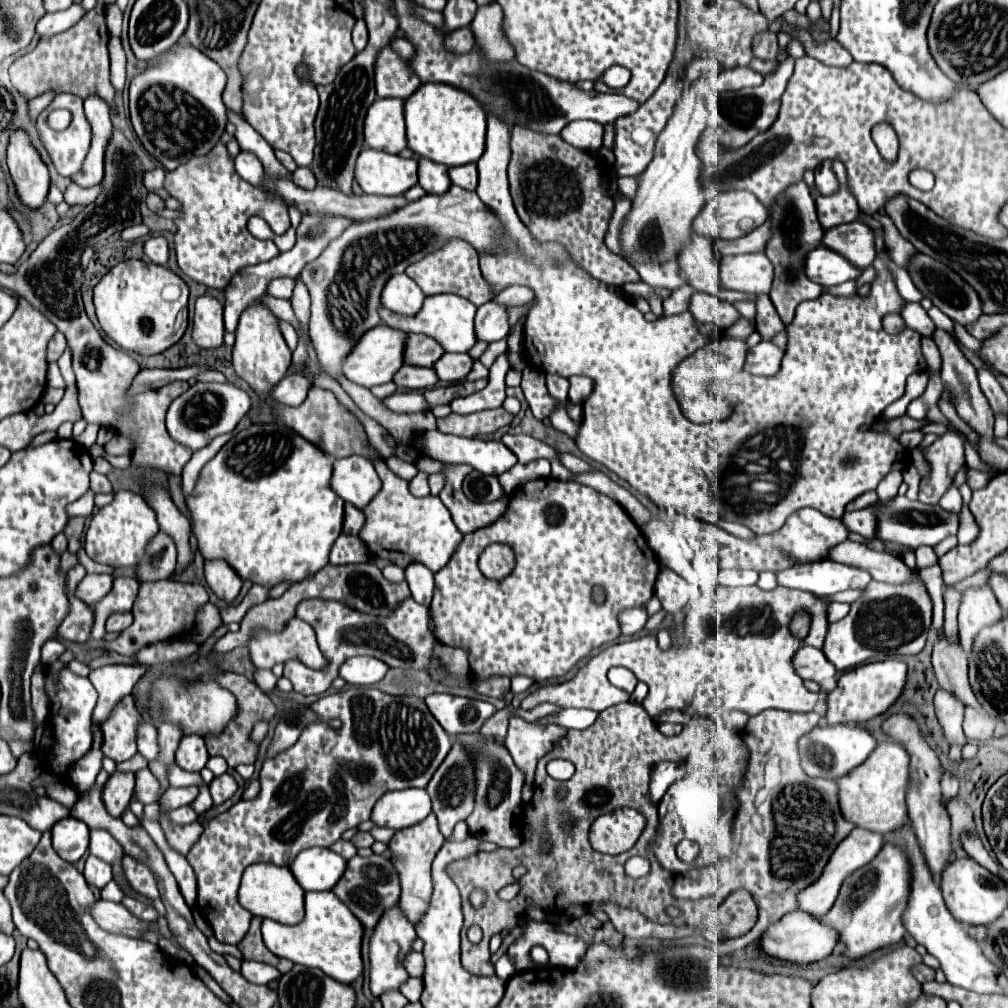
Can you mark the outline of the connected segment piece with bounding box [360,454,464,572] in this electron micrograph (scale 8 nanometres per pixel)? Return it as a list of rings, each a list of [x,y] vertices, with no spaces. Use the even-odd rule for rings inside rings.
[[[380,454],[374,456],[372,464],[382,480],[382,490],[380,496],[376,496],[376,500],[372,500],[368,508],[364,508],[366,524],[360,530],[360,538],[366,542],[374,558],[388,558],[394,564],[404,564],[404,568],[412,562],[420,562],[438,572],[458,550],[460,542],[464,540],[464,534],[456,528],[448,508],[442,504],[438,496],[412,496],[408,482],[398,478],[386,466],[386,460]]]

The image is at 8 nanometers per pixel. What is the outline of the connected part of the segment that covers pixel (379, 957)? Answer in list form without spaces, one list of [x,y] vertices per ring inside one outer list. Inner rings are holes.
[[[398,906],[392,912],[384,912],[384,920],[380,920],[370,940],[370,990],[374,996],[382,996],[388,990],[400,990],[400,986],[406,984],[410,976],[404,968],[404,958],[412,952],[412,942],[416,938],[414,926],[402,916]]]

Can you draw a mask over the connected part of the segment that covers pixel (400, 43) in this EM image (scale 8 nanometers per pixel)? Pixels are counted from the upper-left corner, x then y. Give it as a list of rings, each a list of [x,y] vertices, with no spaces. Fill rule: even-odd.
[[[394,38],[392,40],[392,46],[394,46],[396,52],[400,52],[400,56],[406,58],[406,60],[412,60],[412,56],[416,56],[415,47],[405,38]]]

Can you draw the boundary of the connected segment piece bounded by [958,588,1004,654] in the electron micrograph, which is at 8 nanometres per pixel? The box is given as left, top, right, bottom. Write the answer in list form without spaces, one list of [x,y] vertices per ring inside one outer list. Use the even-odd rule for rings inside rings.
[[[970,588],[964,592],[964,602],[958,612],[962,650],[970,654],[976,634],[986,626],[1000,622],[1002,616],[1000,604],[996,604],[996,596],[992,596],[990,588]]]

